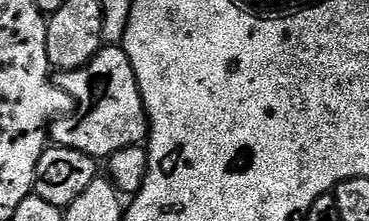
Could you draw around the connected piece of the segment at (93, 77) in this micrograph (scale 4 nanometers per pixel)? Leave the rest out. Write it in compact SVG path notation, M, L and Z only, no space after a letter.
M106 44L98 51L93 60L87 66L81 66L79 70L68 70L59 73L56 85L70 98L75 107L79 106L86 114L67 113L54 119L48 134L53 145L72 148L76 152L84 152L95 160L108 160L120 148L129 146L142 146L148 137L148 123L146 121L146 109L140 96L140 88L136 80L136 72L132 72L132 64L128 60L125 50L118 44Z

